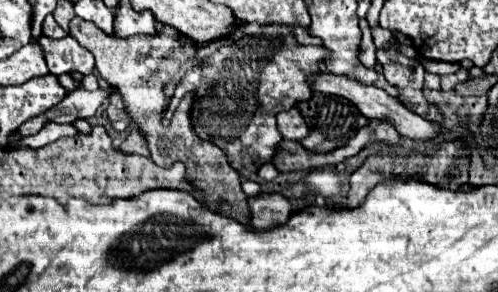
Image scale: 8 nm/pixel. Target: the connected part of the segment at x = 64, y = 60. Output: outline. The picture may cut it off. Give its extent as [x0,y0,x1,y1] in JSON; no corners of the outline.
[38,36,95,76]

